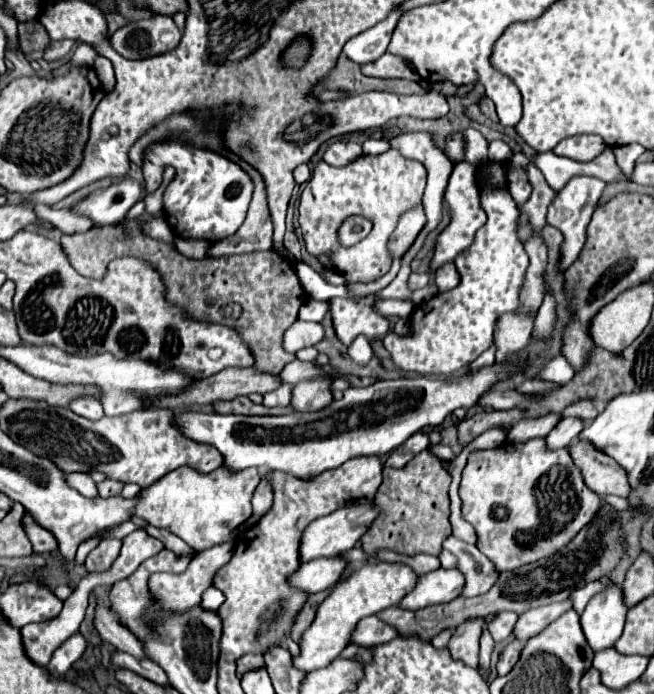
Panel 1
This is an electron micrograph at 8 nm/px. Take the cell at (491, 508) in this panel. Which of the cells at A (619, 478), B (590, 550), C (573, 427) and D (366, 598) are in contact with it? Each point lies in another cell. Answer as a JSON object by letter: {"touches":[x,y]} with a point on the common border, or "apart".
{"A":{"touches":[581,474]},"B":{"touches":[554,553]},"C":{"touches":[550,449]},"D":"apart"}

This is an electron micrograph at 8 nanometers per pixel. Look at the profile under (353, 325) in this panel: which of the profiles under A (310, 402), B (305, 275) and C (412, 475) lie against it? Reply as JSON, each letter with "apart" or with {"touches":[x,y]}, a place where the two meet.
{"A":"apart","B":{"touches":[347,298]},"C":"apart"}

